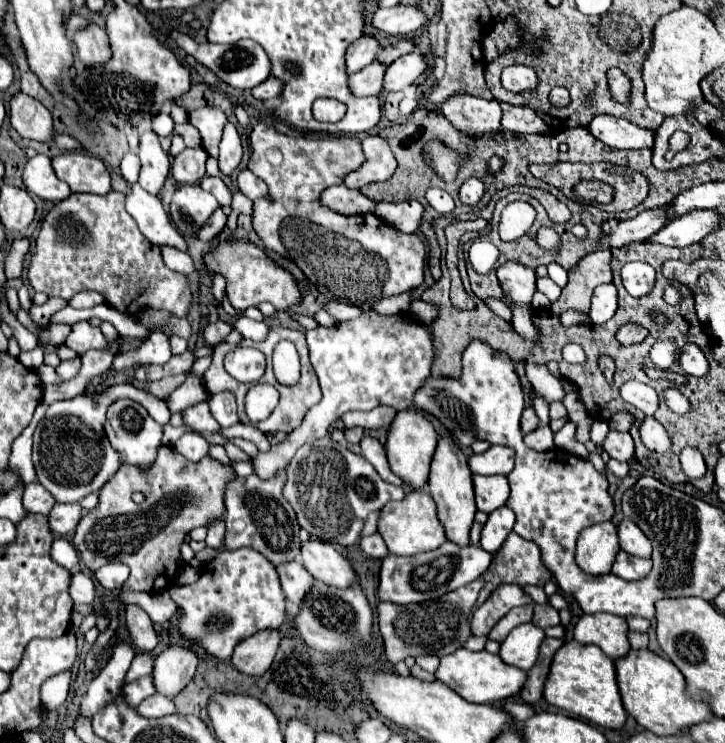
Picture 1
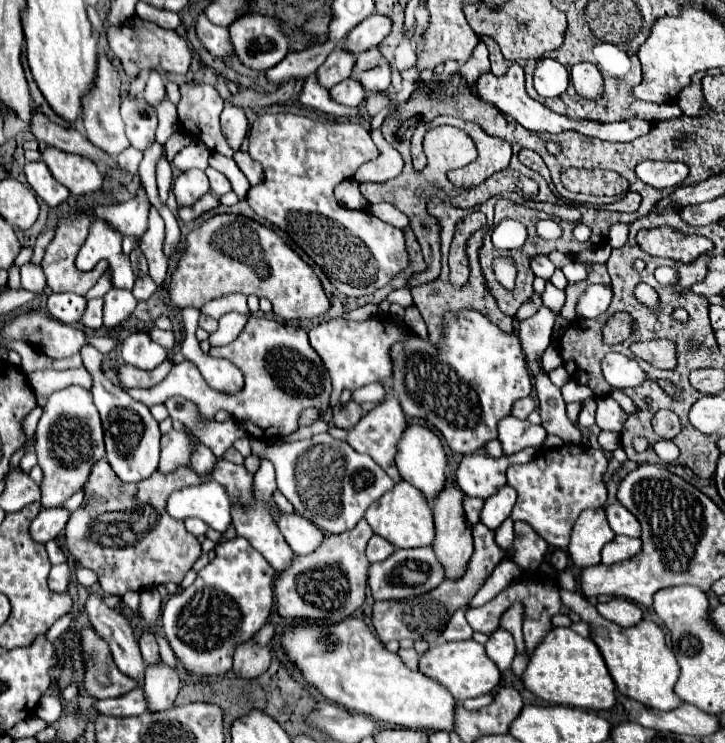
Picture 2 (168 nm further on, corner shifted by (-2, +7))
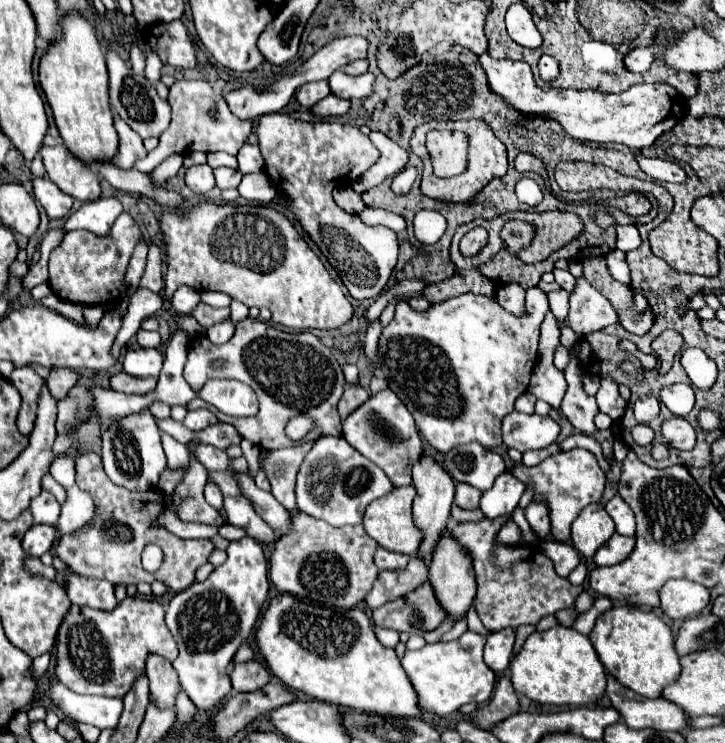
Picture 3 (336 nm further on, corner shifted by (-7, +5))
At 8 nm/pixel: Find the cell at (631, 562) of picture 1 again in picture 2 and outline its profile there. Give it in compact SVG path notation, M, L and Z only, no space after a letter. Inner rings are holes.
M614 536L612 542L608 542L602 548L602 564L616 564L622 560L628 560L636 556L642 550L640 538L628 538L628 536Z

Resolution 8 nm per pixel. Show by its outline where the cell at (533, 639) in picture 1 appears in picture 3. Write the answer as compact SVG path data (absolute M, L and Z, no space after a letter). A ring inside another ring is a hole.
M503 628L499 632L489 634L485 644L485 662L493 672L503 672L511 664L515 644L513 628Z

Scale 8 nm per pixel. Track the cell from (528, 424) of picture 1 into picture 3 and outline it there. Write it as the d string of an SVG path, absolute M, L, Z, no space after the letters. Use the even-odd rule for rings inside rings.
M525 392L525 394L523 394L523 396L519 396L519 400L515 402L515 410L529 414L529 412L533 412L535 400L537 400L537 398L535 398L531 392Z

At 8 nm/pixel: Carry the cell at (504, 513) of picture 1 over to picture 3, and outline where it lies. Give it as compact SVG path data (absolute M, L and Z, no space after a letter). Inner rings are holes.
M505 472L503 476L499 476L495 480L491 490L483 492L481 512L491 520L499 518L499 516L509 518L515 512L523 492L525 492L525 486L519 480L515 480L515 476Z

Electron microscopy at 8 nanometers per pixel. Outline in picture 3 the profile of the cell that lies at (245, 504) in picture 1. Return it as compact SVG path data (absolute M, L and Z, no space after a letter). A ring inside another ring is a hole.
M199 444L195 448L195 454L201 460L201 464L207 468L207 472L229 472L229 468L231 468L231 462L229 462L229 456L225 454L225 450L217 450L213 446Z

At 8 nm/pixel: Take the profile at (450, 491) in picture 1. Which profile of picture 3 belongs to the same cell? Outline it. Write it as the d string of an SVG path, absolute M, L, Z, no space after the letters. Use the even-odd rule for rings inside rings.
M445 530L431 554L431 564L429 564L429 572L431 572L431 586L435 588L437 600L439 604L443 604L443 608L447 610L449 618L459 620L461 616L465 616L465 612L469 610L469 606L475 600L475 590L477 590L477 582L475 582L475 570L473 570L473 558L471 552L455 538L451 538L449 534L451 530Z

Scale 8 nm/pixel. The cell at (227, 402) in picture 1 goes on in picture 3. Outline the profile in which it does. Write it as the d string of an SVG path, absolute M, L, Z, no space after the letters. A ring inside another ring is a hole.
M179 288L171 300L175 312L181 316L191 316L193 310L199 306L199 302L201 302L201 296L193 288Z

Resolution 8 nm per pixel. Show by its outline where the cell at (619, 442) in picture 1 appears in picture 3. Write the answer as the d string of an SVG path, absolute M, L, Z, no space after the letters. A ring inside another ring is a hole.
M601 380L601 388L597 392L597 404L603 414L607 414L613 422L619 422L625 414L627 402L621 398L617 384L611 380Z

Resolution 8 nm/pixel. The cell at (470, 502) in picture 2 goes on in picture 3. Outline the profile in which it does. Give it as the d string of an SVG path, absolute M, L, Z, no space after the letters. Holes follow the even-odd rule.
M457 484L455 490L455 504L463 510L475 510L479 508L479 500L481 500L481 492L477 488L471 488L467 484Z

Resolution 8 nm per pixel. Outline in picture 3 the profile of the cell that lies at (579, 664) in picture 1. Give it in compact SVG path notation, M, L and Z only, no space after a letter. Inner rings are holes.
M565 626L533 632L533 636L525 640L521 652L511 660L509 670L515 692L525 694L539 704L587 706L603 698L607 688L605 668L589 638Z

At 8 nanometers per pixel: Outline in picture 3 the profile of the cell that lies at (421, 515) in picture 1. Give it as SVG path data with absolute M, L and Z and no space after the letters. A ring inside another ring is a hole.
M401 486L401 488L395 488L391 494L379 498L379 500L373 500L367 506L367 512L365 512L365 518L363 518L363 526L365 526L367 534L373 540L377 540L379 546L383 546L387 550L401 552L401 554L409 554L409 556L417 554L417 550L419 550L421 542L423 542L423 532L413 522L411 504L413 504L415 496L417 496L415 486Z

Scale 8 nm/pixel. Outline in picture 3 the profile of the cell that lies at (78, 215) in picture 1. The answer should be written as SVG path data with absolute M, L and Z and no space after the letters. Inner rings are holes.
M123 212L117 218L107 238L99 238L89 230L67 232L63 242L49 256L49 284L53 292L61 300L83 302L89 306L115 302L119 298L119 286L123 282L127 262L131 258L131 250L139 242L139 238L141 238L141 230L127 212Z

